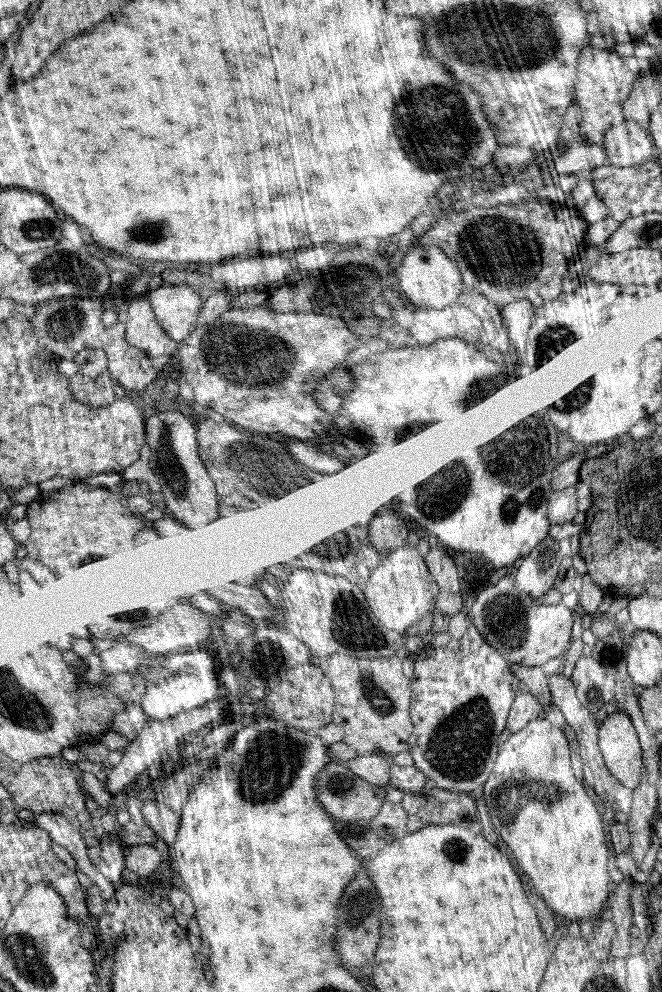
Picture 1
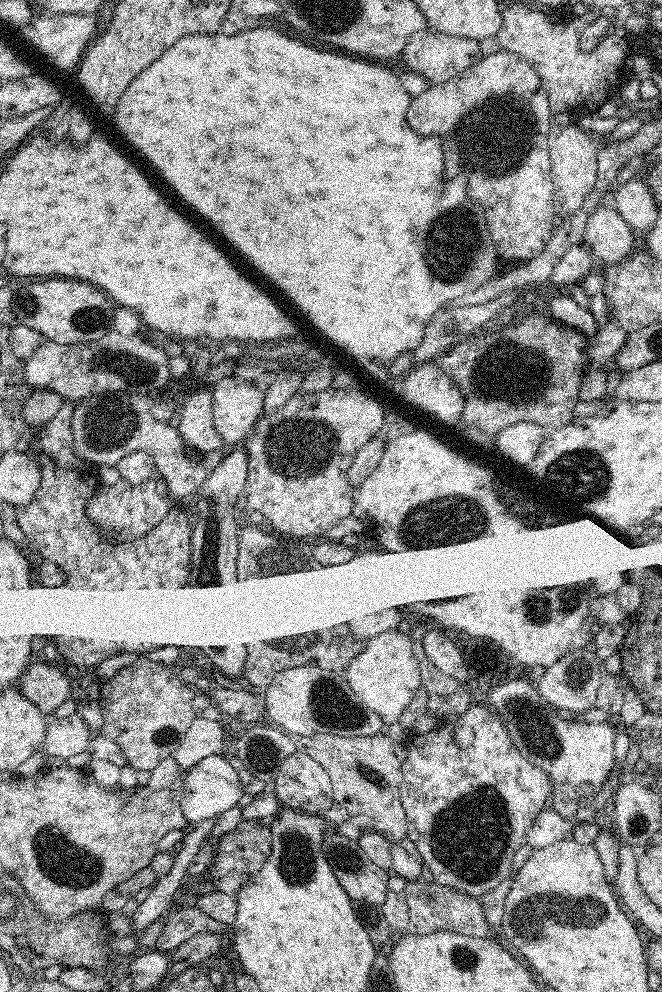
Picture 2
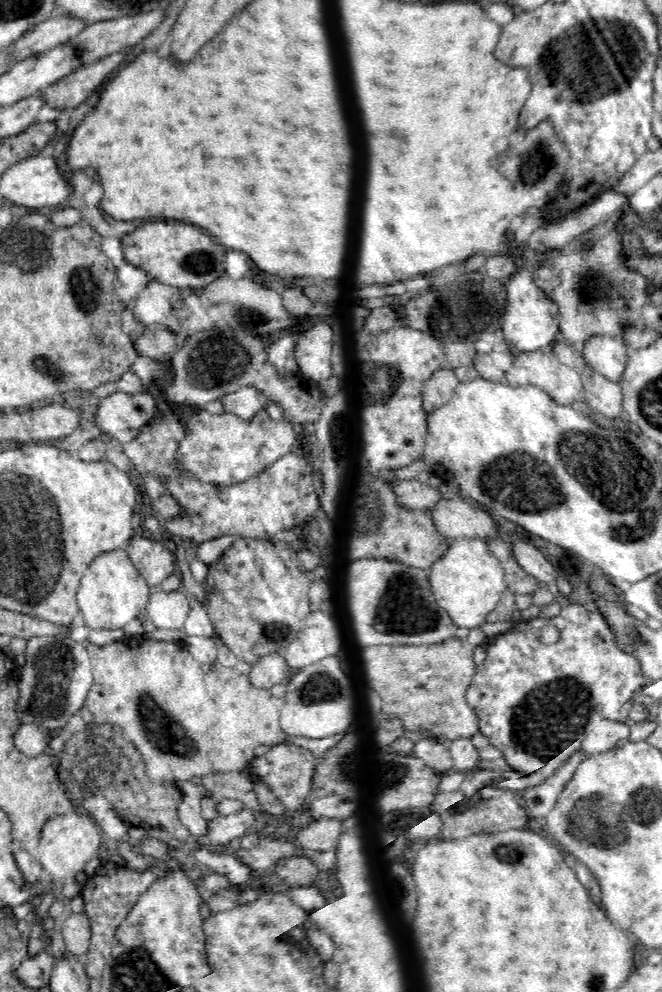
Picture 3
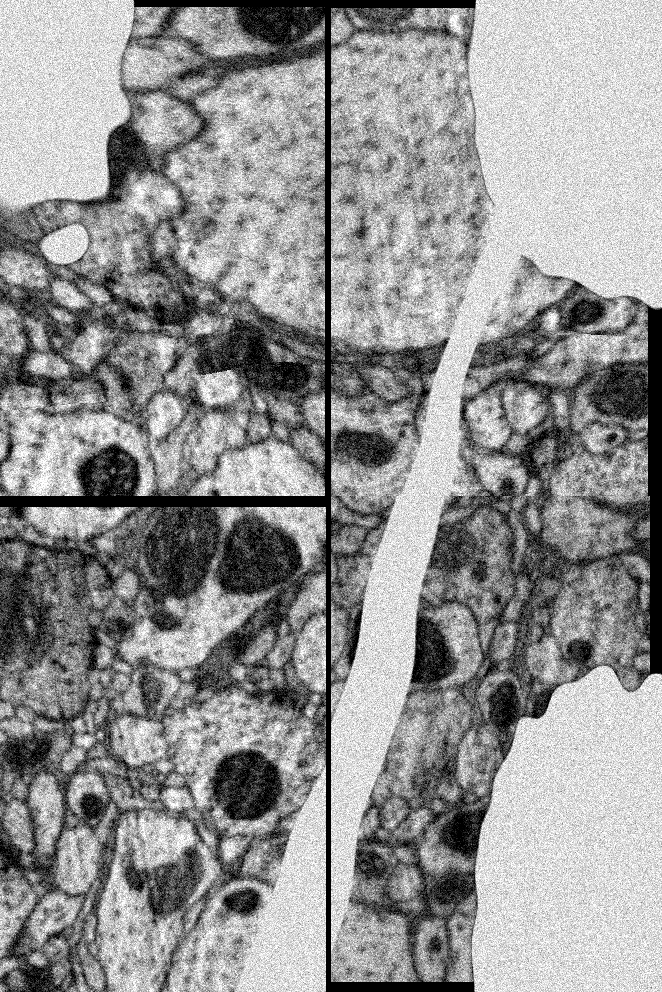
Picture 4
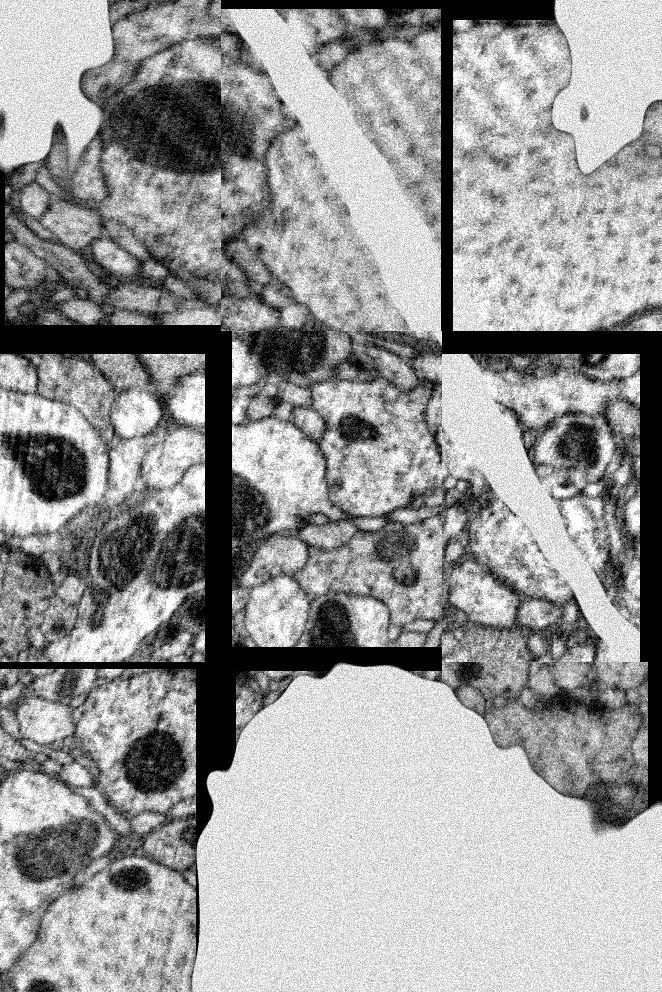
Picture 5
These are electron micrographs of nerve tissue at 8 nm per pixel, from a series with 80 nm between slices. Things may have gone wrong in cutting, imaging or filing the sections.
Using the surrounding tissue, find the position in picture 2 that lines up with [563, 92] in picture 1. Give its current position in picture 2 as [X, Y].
[543, 183]

